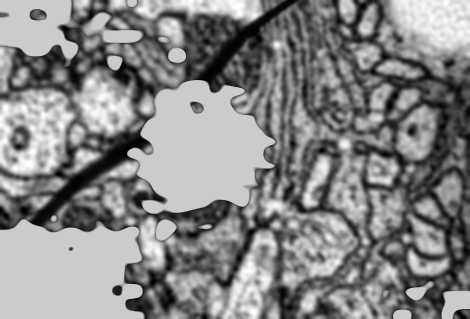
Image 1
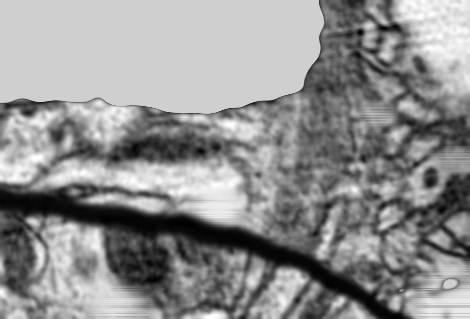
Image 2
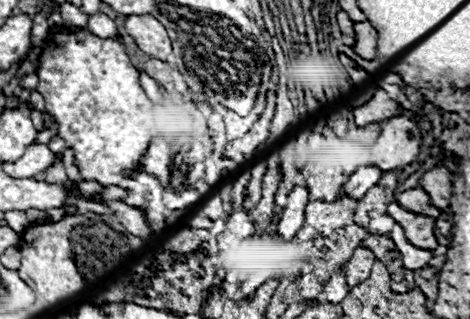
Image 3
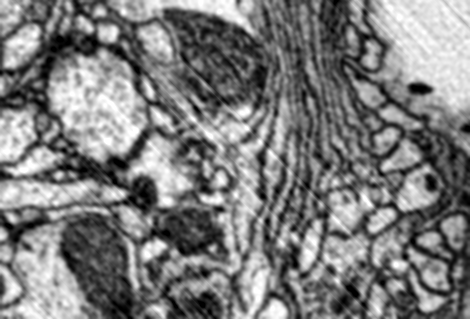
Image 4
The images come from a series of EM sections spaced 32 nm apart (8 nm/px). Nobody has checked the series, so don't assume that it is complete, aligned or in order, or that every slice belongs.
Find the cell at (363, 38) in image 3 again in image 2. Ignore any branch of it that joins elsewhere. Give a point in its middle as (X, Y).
(391, 40)

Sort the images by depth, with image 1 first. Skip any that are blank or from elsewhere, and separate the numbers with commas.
1, 2, 4, 3

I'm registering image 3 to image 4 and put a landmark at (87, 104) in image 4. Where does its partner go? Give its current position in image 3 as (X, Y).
(86, 102)

